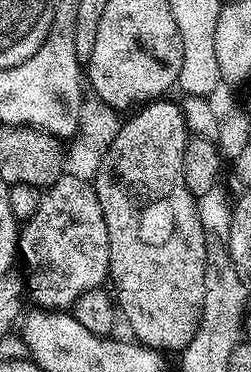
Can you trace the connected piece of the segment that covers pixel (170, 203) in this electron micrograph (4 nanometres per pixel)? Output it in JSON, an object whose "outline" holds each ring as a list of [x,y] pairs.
{"outline":[[[168,98],[154,99],[144,106],[138,107],[132,113],[133,117],[120,125],[118,133],[110,148],[103,154],[102,164],[98,168],[98,174],[91,181],[94,190],[99,194],[99,206],[103,206],[103,218],[107,222],[107,234],[109,235],[109,280],[113,284],[112,291],[115,293],[115,303],[120,315],[129,323],[129,328],[134,332],[140,343],[149,348],[156,348],[162,353],[180,353],[190,342],[195,330],[201,321],[203,310],[203,298],[205,297],[205,267],[207,266],[207,246],[203,226],[199,222],[197,213],[197,200],[187,190],[187,178],[183,178],[183,154],[191,139],[189,123],[185,121],[185,110],[180,103],[172,104]]]}

